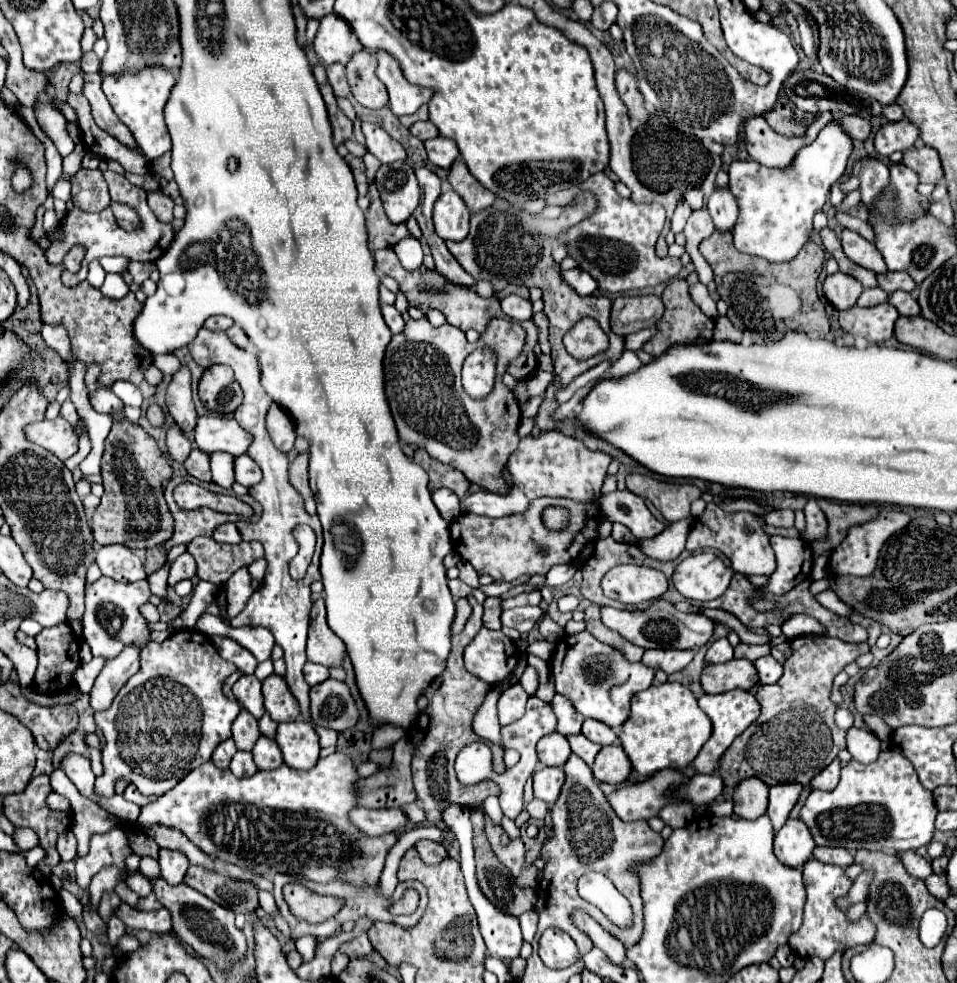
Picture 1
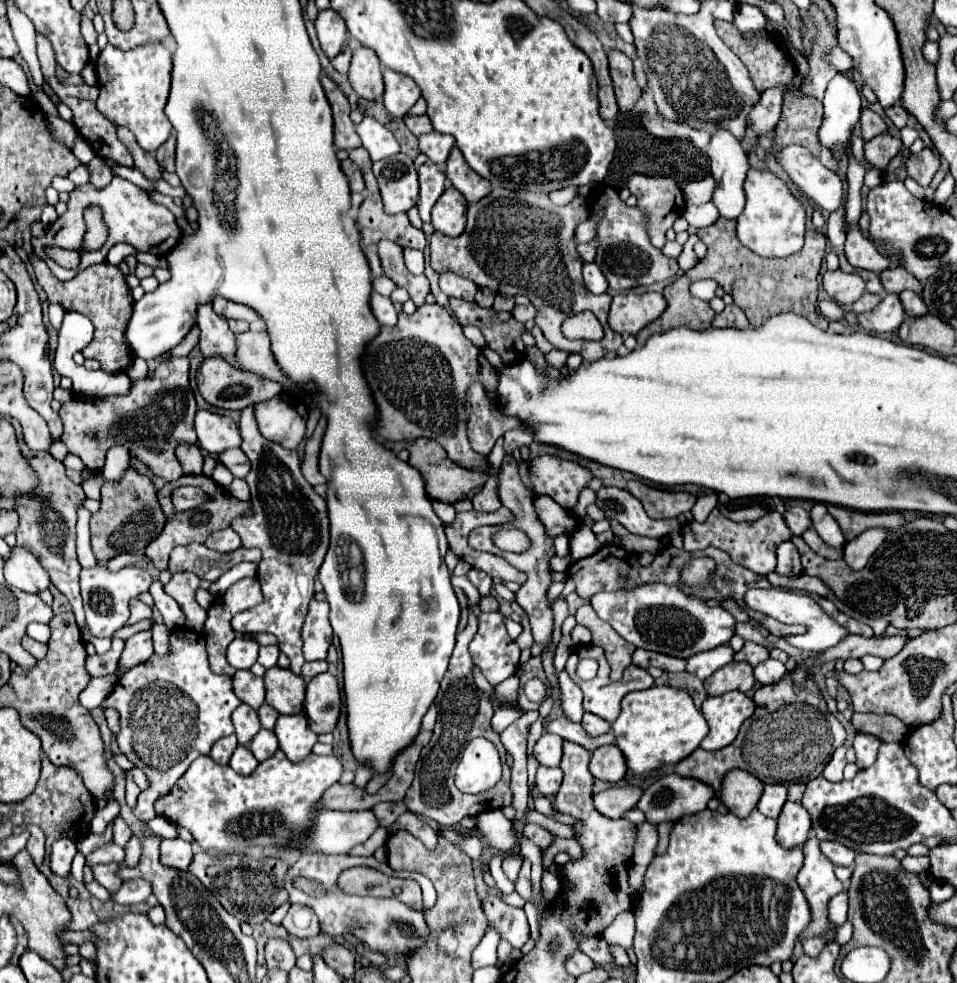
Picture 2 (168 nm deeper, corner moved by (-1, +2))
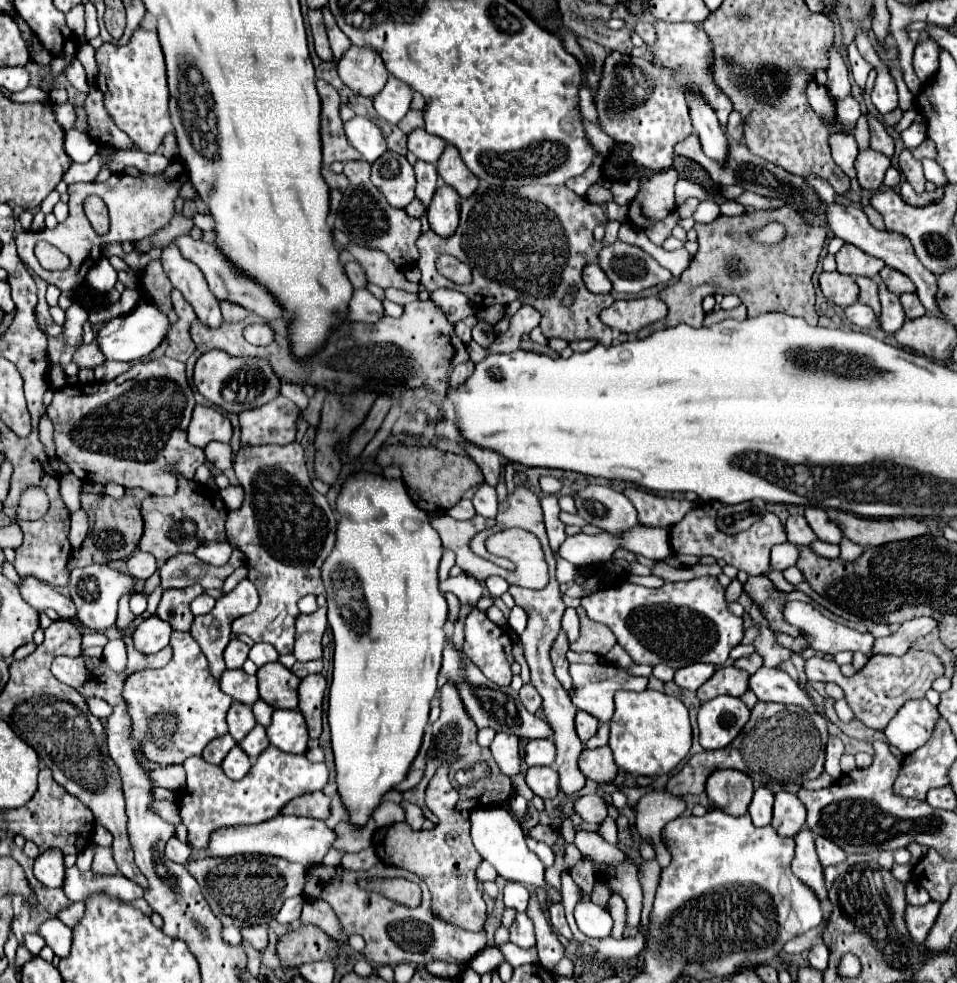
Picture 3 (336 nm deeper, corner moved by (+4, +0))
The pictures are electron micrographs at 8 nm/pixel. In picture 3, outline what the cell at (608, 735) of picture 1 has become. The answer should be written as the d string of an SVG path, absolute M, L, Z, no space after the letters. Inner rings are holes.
M579 711L577 717L575 717L575 727L577 727L579 739L585 743L587 739L591 739L591 737L597 733L599 721L597 721L593 715L589 715L589 713L585 713L585 711Z

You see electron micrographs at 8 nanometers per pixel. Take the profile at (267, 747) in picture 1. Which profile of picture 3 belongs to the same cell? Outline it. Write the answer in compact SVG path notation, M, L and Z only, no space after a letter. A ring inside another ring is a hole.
M257 723L253 727L253 731L249 731L249 735L245 735L245 739L241 739L239 747L249 755L251 761L255 761L269 747L269 739L265 735L265 727Z

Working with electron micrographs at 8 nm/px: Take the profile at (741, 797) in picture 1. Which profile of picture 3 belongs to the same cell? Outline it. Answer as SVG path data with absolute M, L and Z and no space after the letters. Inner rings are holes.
M725 769L709 775L705 791L715 809L729 815L745 815L753 797L753 781L741 771Z

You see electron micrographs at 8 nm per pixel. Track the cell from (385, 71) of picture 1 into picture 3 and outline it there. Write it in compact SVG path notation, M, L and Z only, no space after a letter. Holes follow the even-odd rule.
M391 77L383 87L383 91L373 97L373 107L377 115L387 119L389 123L399 123L409 111L409 103L411 103L411 87L395 77Z

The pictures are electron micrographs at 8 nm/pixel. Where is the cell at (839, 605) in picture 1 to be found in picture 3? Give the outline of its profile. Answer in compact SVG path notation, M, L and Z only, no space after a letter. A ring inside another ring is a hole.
M769 571L769 573L767 573L767 577L771 579L773 587L777 587L777 589L779 589L779 591L783 591L783 593L789 593L789 591L793 589L793 585L789 585L789 583L783 579L783 575L781 575L779 571Z

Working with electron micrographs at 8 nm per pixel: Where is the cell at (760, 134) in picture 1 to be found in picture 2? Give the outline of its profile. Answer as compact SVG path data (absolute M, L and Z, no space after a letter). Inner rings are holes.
M788 145L774 153L776 163L786 171L792 183L796 183L806 197L828 213L842 205L842 181L826 169L808 149L802 145Z

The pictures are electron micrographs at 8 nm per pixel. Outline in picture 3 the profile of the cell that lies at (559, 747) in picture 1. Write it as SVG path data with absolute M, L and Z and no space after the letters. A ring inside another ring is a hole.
M533 739L525 745L525 763L533 765L553 765L555 745L551 739Z

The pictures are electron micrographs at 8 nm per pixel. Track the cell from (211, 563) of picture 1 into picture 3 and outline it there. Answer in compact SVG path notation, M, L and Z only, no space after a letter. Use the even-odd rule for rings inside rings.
M233 549L233 555L225 567L213 567L209 563L203 563L195 555L187 555L187 553L175 555L159 569L161 587L163 589L183 589L183 587L199 583L203 589L221 589L223 581L239 565L243 565L243 557L245 555L241 555L241 551Z

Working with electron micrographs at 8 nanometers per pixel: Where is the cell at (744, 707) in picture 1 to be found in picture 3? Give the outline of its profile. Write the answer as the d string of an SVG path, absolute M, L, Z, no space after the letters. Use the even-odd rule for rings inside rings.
M729 695L715 697L701 705L697 715L699 743L703 749L727 747L749 721L747 705Z

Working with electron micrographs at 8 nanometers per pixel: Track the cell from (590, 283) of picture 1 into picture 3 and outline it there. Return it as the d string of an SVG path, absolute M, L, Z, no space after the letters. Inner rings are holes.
M591 263L583 269L583 281L591 293L609 293L611 291L611 281L607 275L601 271L597 263Z

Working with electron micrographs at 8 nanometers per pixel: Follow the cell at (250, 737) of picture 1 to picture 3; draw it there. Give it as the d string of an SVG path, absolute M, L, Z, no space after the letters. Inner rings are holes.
M233 701L233 705L227 711L227 723L229 723L229 733L233 735L233 739L241 741L255 727L257 721L249 705Z

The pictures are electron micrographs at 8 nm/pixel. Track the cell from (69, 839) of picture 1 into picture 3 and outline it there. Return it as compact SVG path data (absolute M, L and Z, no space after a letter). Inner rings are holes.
M49 849L41 853L35 859L33 875L45 885L45 887L61 887L65 881L65 865L63 865L63 853L57 849Z

